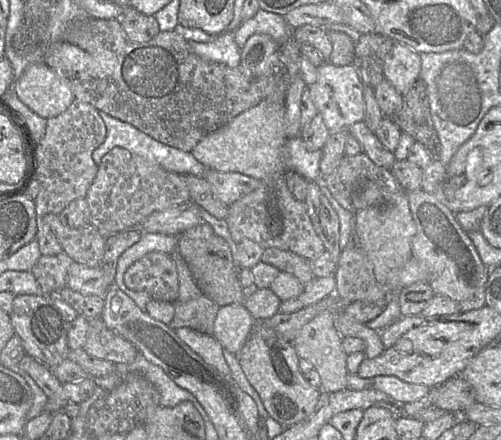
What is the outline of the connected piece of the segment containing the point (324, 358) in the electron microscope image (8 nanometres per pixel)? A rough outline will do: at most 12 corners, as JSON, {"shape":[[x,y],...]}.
{"shape":[[334,309],[291,341],[320,375],[320,390],[347,387],[347,354]]}

